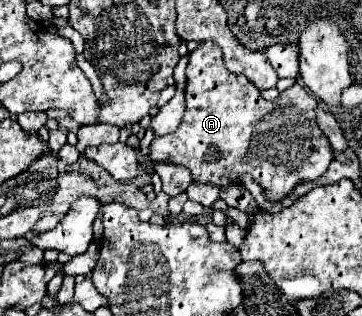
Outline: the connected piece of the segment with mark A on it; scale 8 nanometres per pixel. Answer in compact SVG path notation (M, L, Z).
M205 41L195 51L191 51L185 83L187 107L183 121L177 131L163 137L155 135L149 145L151 161L183 165L191 171L195 183L209 183L219 189L237 185L243 177L251 177L255 183L261 185L263 195L269 203L279 203L299 183L315 181L327 171L329 163L333 161L331 143L327 141L325 133L319 129L315 119L317 99L305 87L295 83L293 87L281 91L275 101L267 101L257 95L259 89L247 77L227 71L223 63L223 53L213 41Z

